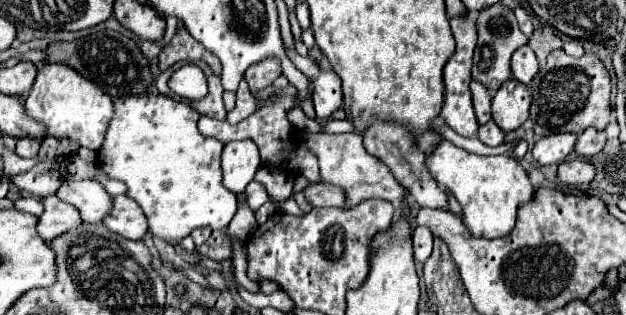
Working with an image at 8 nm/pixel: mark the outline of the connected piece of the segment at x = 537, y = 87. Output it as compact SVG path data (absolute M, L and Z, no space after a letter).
M552 51L546 65L528 85L532 93L530 119L538 137L552 133L582 133L588 127L602 131L610 123L610 77L596 55L574 59L564 51Z

